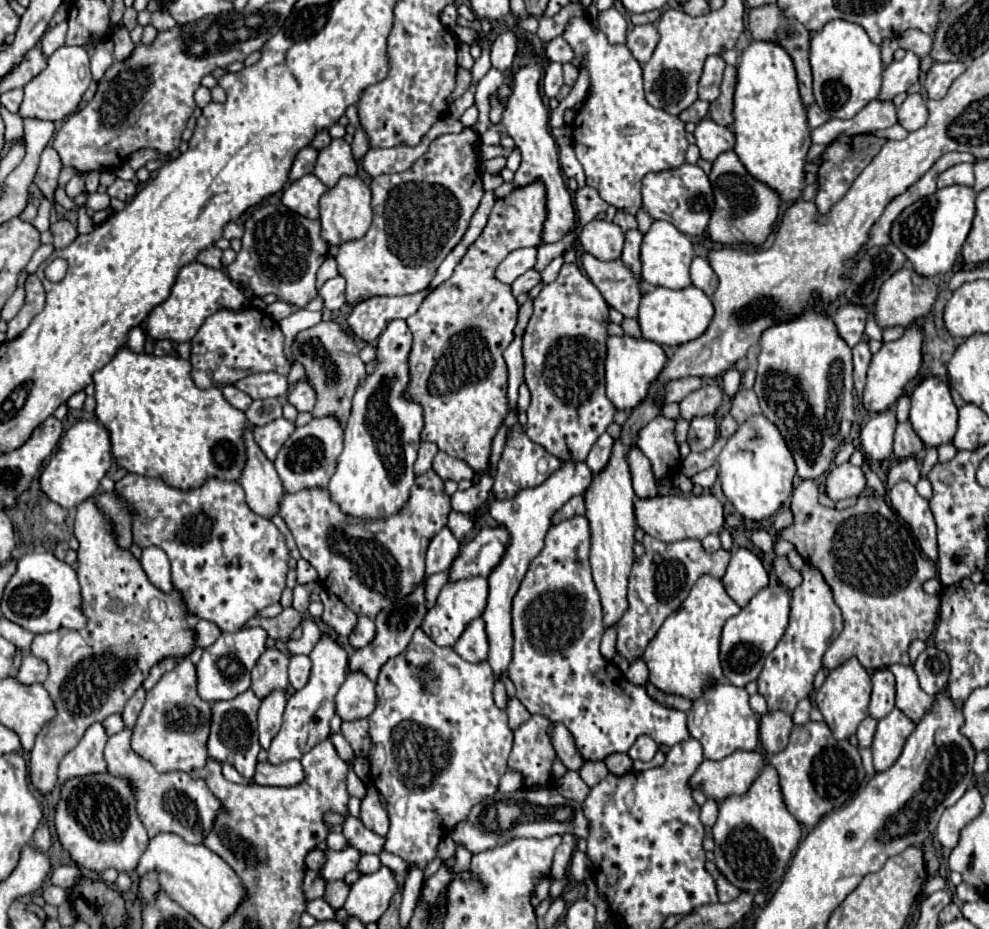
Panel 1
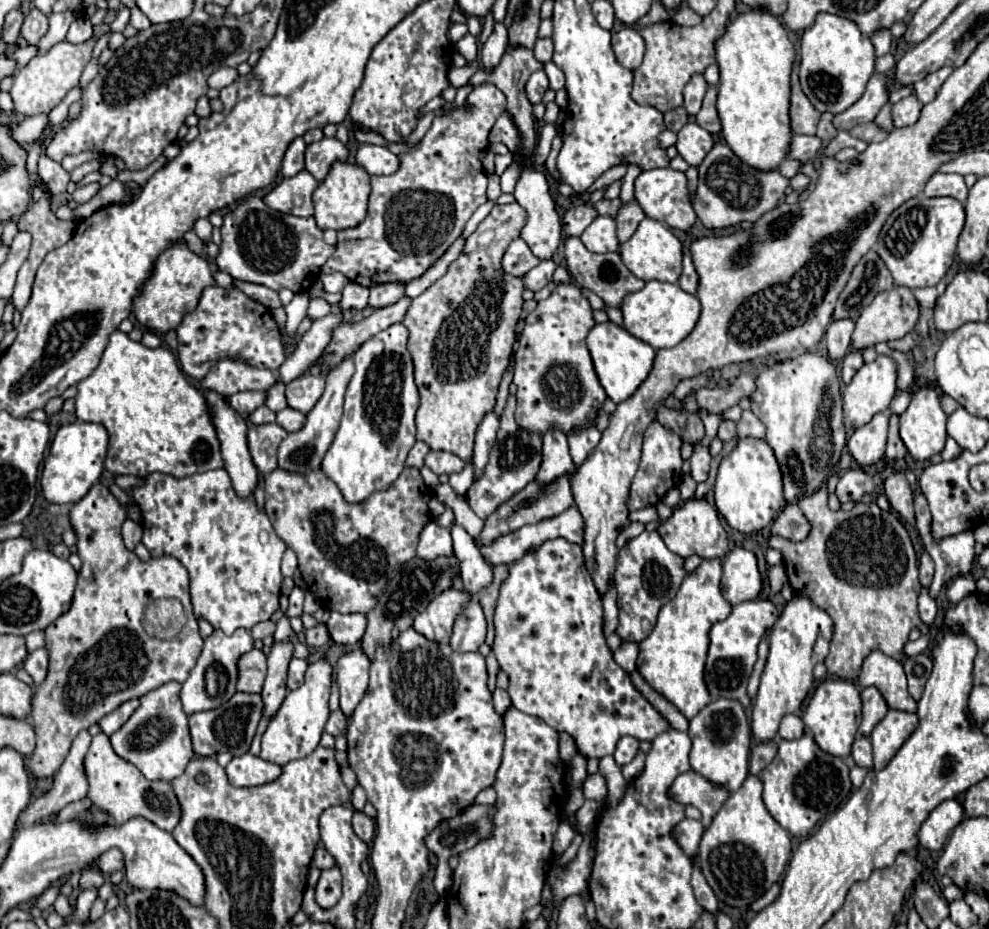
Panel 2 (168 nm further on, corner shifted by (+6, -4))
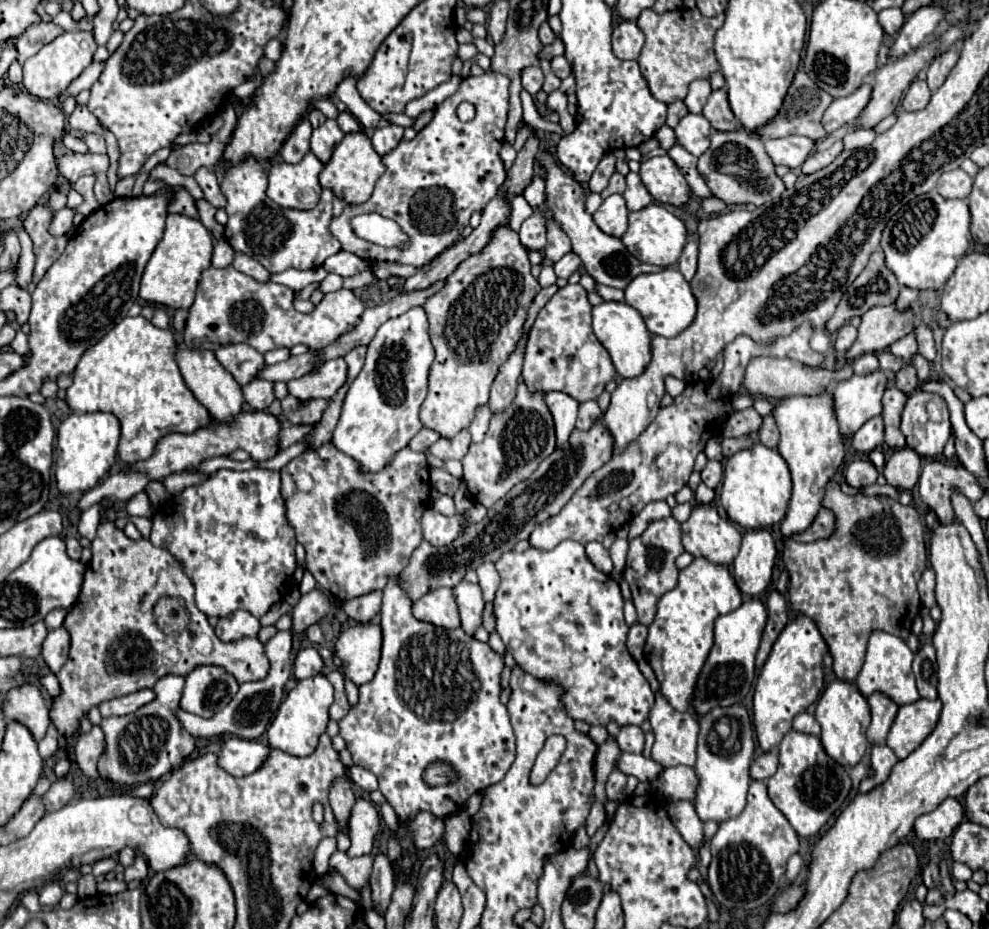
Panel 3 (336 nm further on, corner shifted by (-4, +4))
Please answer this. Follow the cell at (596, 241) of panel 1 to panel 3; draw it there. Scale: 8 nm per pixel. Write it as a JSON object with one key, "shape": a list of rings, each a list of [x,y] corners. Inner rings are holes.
{"shape":[[[618,193],[606,197],[600,209],[594,213],[594,221],[604,233],[612,237],[622,237],[628,227],[628,209],[624,197]]]}

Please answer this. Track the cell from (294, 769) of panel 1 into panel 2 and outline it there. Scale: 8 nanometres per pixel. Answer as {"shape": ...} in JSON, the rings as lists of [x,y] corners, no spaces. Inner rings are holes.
{"shape":[[[250,753],[234,757],[226,765],[228,781],[234,787],[258,787],[264,783],[272,783],[280,777],[280,771],[282,771],[280,765],[268,763],[260,757],[252,757]]]}

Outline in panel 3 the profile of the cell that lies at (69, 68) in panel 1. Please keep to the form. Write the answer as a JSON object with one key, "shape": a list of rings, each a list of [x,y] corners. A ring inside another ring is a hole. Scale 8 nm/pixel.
{"shape":[[[66,31],[58,35],[54,41],[44,45],[34,57],[28,57],[24,61],[24,87],[38,99],[56,99],[92,63],[96,47],[98,45],[94,43],[92,33],[88,31]]]}

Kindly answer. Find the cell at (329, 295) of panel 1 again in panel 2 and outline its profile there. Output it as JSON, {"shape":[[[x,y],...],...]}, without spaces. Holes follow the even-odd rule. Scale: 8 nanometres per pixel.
{"shape":[[[330,273],[330,275],[320,275],[322,283],[324,283],[324,291],[328,293],[342,293],[342,289],[346,287],[348,279],[342,273]]]}

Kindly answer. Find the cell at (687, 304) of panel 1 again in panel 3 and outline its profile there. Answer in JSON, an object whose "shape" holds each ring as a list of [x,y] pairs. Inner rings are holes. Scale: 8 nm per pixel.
{"shape":[[[674,267],[662,269],[658,273],[642,273],[634,277],[624,289],[624,303],[634,307],[642,315],[646,329],[652,335],[660,335],[660,337],[674,337],[682,333],[694,321],[696,315],[696,299],[690,291],[690,285],[686,279],[682,279],[682,273]]]}

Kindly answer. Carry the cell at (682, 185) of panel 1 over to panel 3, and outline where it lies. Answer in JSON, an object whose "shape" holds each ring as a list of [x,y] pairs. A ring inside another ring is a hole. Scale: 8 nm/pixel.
{"shape":[[[662,155],[642,161],[640,177],[654,201],[670,203],[676,207],[682,207],[688,201],[690,187],[670,157]]]}

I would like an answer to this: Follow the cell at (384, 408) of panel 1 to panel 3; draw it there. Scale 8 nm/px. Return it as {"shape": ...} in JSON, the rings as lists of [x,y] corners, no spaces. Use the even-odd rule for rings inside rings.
{"shape":[[[412,307],[400,317],[386,321],[368,345],[368,355],[362,371],[348,387],[332,443],[342,453],[356,459],[364,471],[376,473],[382,467],[386,467],[396,455],[396,451],[406,447],[408,441],[422,429],[422,421],[418,419],[418,409],[428,393],[428,371],[432,361],[434,361],[434,347],[428,337],[428,319],[424,307]]]}

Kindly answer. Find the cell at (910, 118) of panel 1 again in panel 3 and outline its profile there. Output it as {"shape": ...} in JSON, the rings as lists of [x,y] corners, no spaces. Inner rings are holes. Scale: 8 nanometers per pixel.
{"shape":[[[914,79],[902,99],[902,109],[906,111],[920,111],[928,105],[930,101],[930,89],[926,85],[926,81],[920,81],[920,79]]]}

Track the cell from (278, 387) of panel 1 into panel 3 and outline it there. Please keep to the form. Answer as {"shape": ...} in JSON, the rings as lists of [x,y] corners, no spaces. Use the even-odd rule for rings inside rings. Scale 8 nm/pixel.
{"shape":[[[248,343],[222,345],[214,351],[214,355],[220,361],[220,365],[226,371],[230,371],[242,387],[248,385],[264,367],[264,357],[258,351],[254,351],[254,347],[250,347]]]}

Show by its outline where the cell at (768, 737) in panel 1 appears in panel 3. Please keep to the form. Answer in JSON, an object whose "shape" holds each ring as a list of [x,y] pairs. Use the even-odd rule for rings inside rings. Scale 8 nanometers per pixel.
{"shape":[[[770,751],[770,753],[762,753],[752,765],[750,765],[750,777],[764,781],[768,777],[772,777],[778,769],[778,753]]]}

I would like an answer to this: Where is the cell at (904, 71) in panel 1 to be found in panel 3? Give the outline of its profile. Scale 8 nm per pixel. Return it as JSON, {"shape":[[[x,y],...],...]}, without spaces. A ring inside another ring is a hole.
{"shape":[[[860,85],[854,93],[842,97],[842,99],[834,99],[822,115],[822,125],[824,125],[826,133],[832,133],[838,127],[854,121],[866,107],[870,93],[872,93],[872,85]]]}

